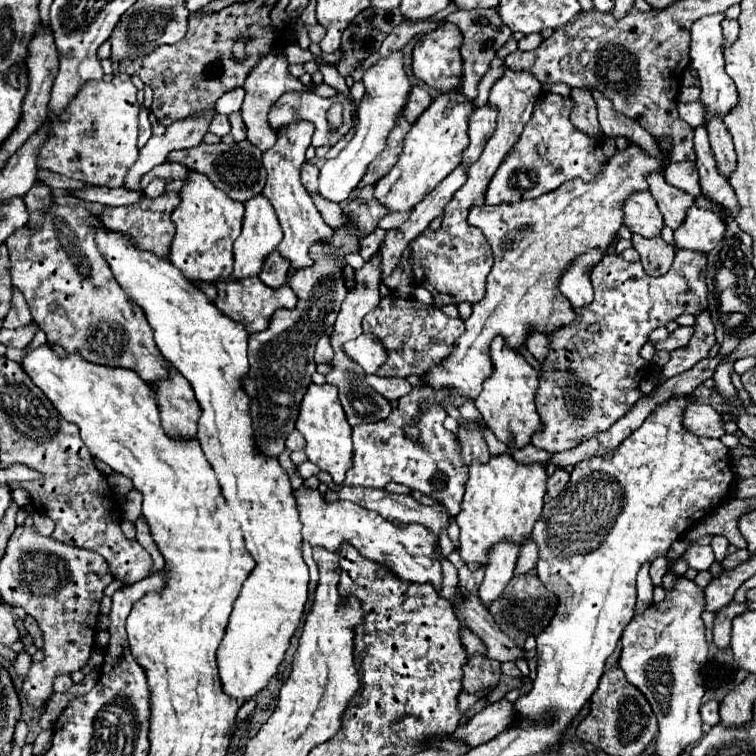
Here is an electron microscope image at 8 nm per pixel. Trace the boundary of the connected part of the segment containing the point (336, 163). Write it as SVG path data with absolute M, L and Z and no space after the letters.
M400 50L390 52L386 58L378 60L374 66L370 66L364 72L362 82L366 86L366 92L364 92L364 98L358 106L358 128L356 128L354 136L334 160L326 160L320 166L318 194L326 200L336 202L336 204L344 202L350 196L350 192L358 186L358 182L366 174L372 160L384 150L390 128L394 128L396 120L402 116L404 106L408 102L410 88L412 88L412 82L404 72L404 62L402 62L402 52Z

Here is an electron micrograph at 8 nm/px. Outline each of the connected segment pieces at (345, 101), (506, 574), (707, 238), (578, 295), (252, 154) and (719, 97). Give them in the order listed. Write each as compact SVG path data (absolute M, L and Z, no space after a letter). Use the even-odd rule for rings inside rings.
M286 92L270 108L268 122L276 134L292 122L300 122L300 120L312 122L316 128L312 136L312 146L318 148L324 144L336 144L350 130L352 124L350 110L352 110L352 102L346 96L320 98L318 94L308 94L308 92ZM334 102L340 102L344 106L344 124L338 132L330 132L326 120L326 112Z
M500 542L490 550L490 562L486 566L484 582L480 584L480 600L488 608L506 588L514 576L516 560L520 554L520 544Z
M692 204L690 210L686 210L686 220L674 232L676 248L710 252L724 238L724 232L726 226L722 224L718 214Z
M588 252L582 254L572 266L570 270L562 276L560 280L560 292L572 302L572 306L580 308L592 302L592 284L590 284L590 270L588 266L596 266L602 260L602 254L596 252Z
M248 140L234 142L234 144L198 144L190 150L178 150L168 156L168 162L180 162L188 166L190 170L196 170L200 174L206 174L218 190L224 190L232 200L246 202L262 192L266 170L262 166L262 152L252 146Z
M710 14L704 16L700 20L696 20L692 24L692 42L690 42L690 66L698 72L700 78L700 86L702 86L702 94L700 94L700 102L706 108L706 118L712 116L726 116L734 104L738 102L738 94L736 94L736 86L732 82L732 78L724 72L724 34L722 34L722 26L720 22L724 20L724 14Z

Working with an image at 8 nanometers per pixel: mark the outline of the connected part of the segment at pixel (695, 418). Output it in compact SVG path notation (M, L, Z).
M690 404L684 412L684 426L692 434L706 438L722 438L726 434L722 414L710 404Z

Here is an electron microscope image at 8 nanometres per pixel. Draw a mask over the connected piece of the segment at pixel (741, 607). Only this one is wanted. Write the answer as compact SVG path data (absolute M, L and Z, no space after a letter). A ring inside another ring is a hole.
M730 602L726 604L724 608L716 610L716 620L714 620L714 644L724 650L730 646L730 626L732 626L732 620L736 618L736 614L744 614L748 610L746 604L736 604L736 602Z

